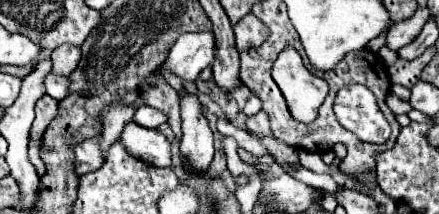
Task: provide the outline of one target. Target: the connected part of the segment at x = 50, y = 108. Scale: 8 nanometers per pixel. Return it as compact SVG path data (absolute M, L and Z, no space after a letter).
M43 95L37 105L35 105L35 121L31 127L31 137L29 137L29 159L31 163L37 167L37 173L43 175L45 173L45 165L39 157L39 145L41 145L41 137L47 129L47 125L51 123L51 119L57 115L57 101L49 95Z

